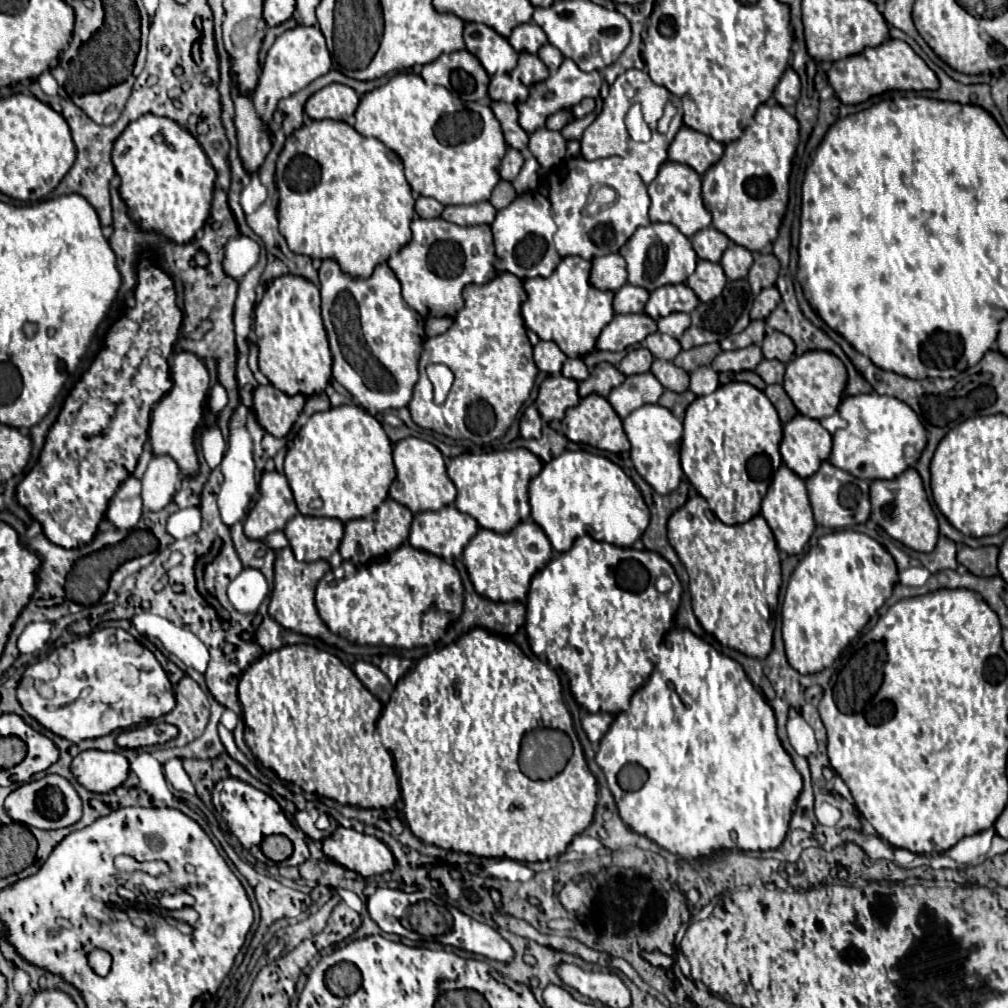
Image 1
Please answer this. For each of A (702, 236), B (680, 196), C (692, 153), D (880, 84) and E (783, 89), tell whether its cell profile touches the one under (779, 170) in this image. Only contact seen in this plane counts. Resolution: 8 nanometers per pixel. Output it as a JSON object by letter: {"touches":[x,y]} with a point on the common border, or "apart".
{"A":{"touches":[721,231]},"B":{"touches":[704,201]},"C":{"touches":[717,161]},"D":"apart","E":{"touches":[782,105]}}

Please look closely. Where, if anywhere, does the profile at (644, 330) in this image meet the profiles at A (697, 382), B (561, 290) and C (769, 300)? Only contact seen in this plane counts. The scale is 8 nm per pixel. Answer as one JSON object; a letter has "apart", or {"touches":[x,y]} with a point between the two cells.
{"A":"apart","B":{"touches":[602,330]},"C":"apart"}

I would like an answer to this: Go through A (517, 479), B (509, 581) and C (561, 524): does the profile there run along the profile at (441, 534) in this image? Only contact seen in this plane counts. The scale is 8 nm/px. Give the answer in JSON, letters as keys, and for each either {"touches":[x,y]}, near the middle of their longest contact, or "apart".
{"A":{"touches":[468,515]},"B":{"touches":[468,542]},"C":"apart"}

